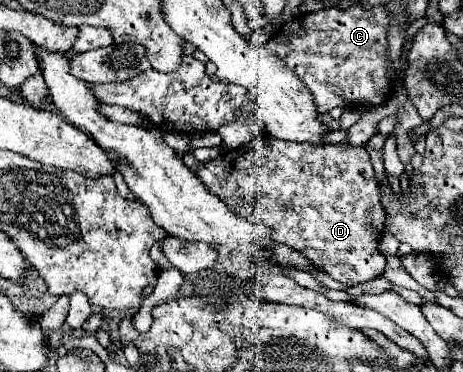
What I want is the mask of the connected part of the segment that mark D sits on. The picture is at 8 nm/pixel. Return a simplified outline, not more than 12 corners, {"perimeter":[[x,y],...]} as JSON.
{"perimeter":[[257,135],[193,173],[335,281],[383,273],[365,147]]}

